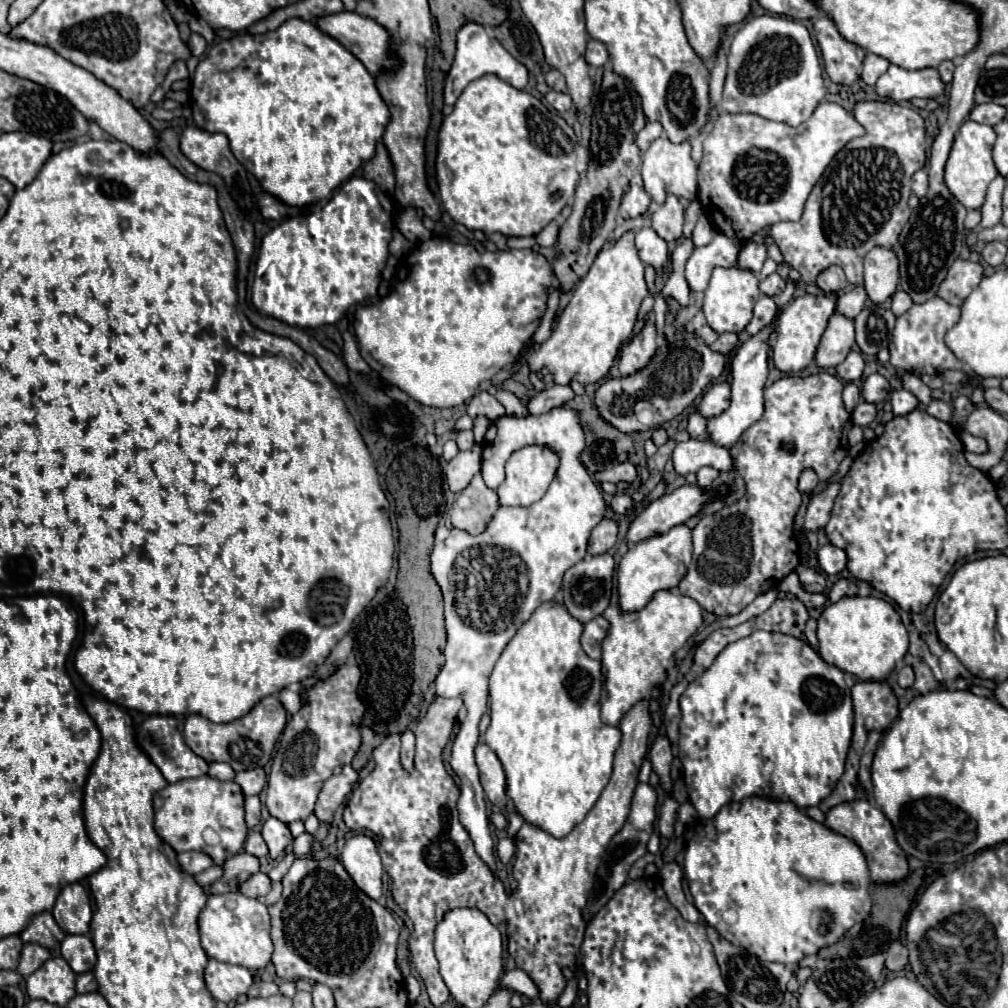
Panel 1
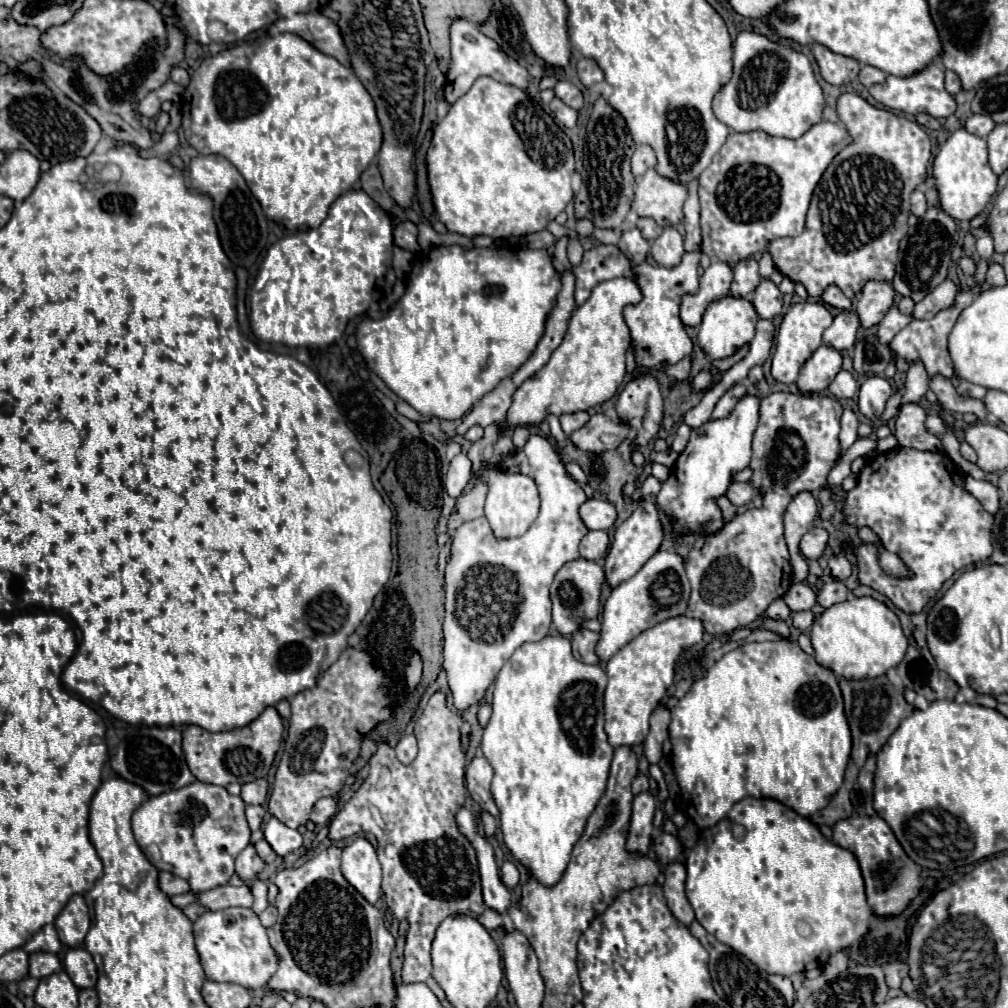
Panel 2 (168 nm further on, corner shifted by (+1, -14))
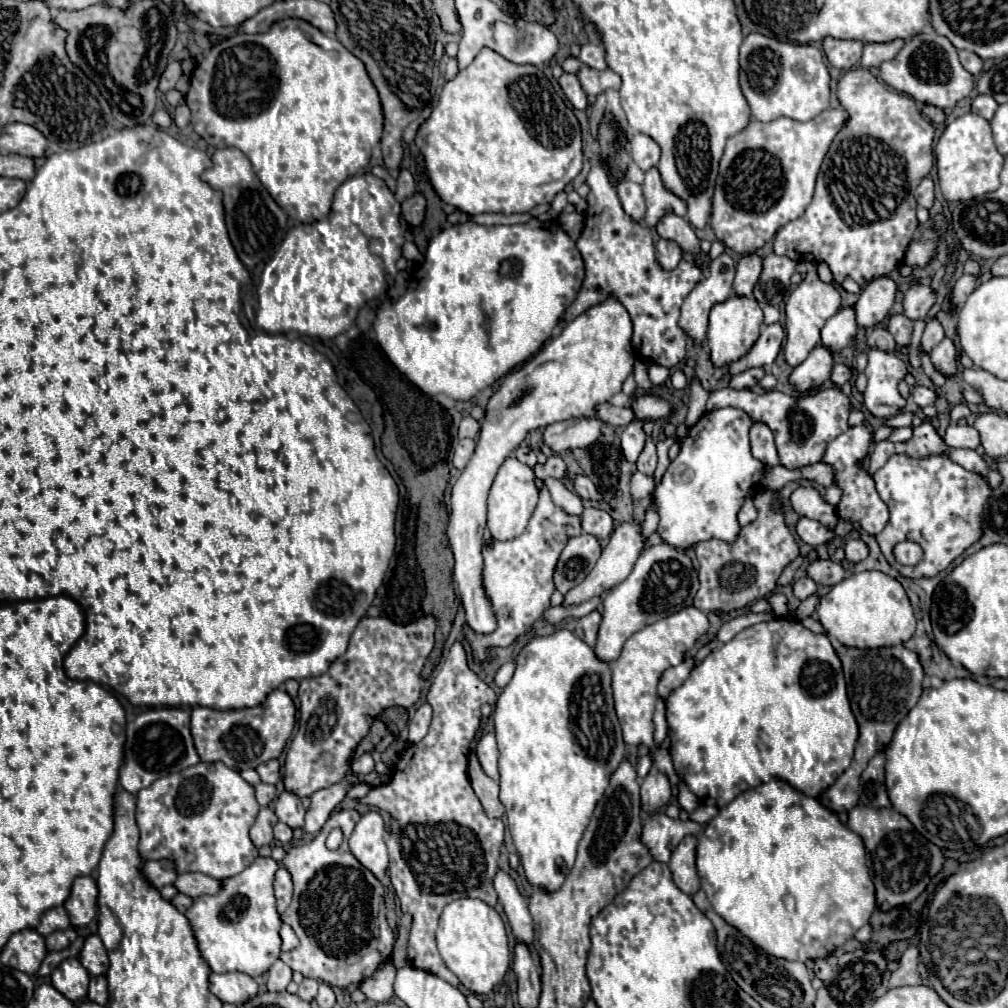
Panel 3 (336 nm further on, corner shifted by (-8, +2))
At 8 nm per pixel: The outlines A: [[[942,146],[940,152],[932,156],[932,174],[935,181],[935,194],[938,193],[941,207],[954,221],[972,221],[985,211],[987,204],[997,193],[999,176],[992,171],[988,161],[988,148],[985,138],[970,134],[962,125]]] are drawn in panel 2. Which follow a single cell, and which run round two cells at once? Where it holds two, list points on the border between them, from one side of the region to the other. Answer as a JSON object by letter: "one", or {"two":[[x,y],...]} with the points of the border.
{"A":"one"}

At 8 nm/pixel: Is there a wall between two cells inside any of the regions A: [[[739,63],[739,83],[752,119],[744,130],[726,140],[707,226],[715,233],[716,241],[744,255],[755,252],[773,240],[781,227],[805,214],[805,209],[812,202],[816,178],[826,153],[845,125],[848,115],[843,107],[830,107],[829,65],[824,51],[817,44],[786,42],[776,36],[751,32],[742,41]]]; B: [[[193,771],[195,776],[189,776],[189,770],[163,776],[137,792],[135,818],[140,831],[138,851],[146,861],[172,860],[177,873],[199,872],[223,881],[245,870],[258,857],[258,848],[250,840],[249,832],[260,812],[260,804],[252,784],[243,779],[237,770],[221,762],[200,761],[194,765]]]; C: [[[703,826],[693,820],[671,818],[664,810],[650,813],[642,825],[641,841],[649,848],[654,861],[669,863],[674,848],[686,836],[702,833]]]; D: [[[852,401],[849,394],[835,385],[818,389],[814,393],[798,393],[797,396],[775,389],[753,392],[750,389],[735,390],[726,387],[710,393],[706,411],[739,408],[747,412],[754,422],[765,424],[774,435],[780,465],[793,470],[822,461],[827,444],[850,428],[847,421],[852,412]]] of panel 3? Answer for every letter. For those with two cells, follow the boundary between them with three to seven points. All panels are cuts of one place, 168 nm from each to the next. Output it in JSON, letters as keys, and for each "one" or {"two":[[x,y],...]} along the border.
{"A":{"two":[[829,107],[805,121],[790,117],[777,117],[771,121],[752,119]]},"B":"one","C":"one","D":"one"}

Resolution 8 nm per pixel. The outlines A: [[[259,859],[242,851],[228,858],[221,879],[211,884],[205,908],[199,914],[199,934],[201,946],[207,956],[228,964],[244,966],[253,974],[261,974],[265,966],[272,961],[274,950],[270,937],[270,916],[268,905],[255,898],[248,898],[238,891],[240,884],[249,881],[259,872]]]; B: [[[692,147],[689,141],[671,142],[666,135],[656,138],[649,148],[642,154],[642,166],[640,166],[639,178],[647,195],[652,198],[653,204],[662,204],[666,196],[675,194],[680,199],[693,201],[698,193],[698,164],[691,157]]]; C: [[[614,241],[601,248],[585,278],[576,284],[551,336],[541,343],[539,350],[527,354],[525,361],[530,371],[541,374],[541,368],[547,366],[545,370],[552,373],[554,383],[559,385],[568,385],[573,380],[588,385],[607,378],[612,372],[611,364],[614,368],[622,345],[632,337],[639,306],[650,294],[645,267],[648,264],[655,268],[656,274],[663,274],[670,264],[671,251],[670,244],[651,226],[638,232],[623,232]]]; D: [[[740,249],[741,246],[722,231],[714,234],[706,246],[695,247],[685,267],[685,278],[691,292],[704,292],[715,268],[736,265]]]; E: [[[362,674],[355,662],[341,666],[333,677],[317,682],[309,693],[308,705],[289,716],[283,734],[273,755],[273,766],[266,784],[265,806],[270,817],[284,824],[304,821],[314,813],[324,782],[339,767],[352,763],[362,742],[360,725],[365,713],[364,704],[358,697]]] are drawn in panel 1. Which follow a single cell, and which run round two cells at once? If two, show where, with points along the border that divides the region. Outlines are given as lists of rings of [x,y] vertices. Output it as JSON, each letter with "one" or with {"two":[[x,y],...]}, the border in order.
{"A":{"two":[[237,891],[223,893],[210,894]]},"B":"one","C":{"two":[[636,232],[633,238],[634,246],[638,257],[645,265]]},"D":"one","E":"one"}

